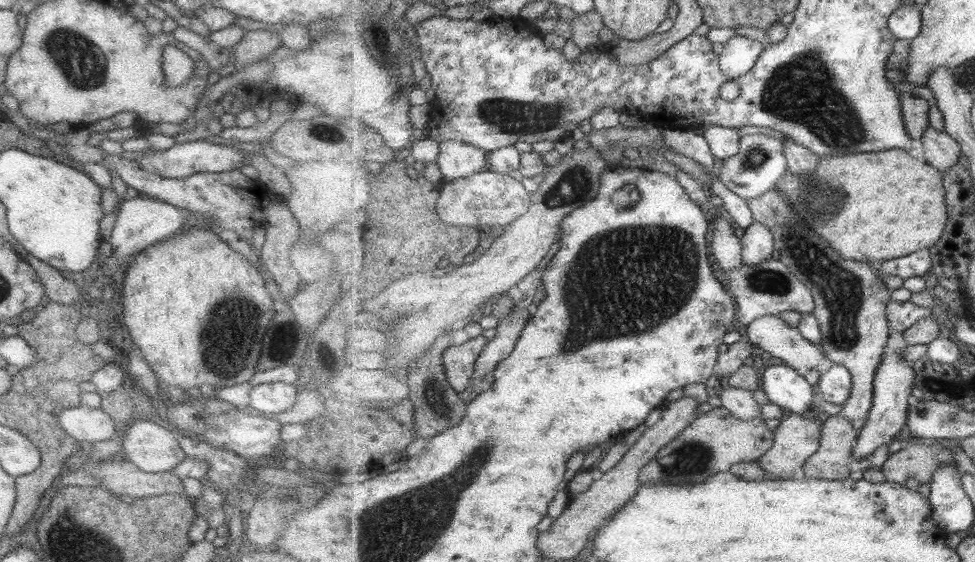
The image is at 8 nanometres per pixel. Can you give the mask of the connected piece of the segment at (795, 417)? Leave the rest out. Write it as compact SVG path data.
M796 413L785 415L776 429L776 444L759 460L762 468L770 474L770 479L794 479L800 476L808 460L821 449L824 425L825 422L819 418L810 420Z

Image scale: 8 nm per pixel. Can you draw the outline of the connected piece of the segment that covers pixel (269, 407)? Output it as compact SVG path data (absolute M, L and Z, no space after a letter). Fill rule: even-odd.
M282 382L264 383L253 386L249 392L252 406L260 412L286 413L297 401L297 385Z

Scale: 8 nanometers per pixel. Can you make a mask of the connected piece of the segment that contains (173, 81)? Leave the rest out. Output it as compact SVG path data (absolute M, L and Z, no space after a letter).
M168 45L164 48L163 72L166 84L171 88L183 86L194 73L194 60L182 49Z

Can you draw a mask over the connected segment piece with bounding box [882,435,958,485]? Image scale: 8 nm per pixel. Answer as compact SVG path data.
M912 435L907 437L910 443L892 454L882 466L887 480L904 484L906 480L915 478L920 483L932 485L942 466L958 468L956 452L946 445L920 443Z

